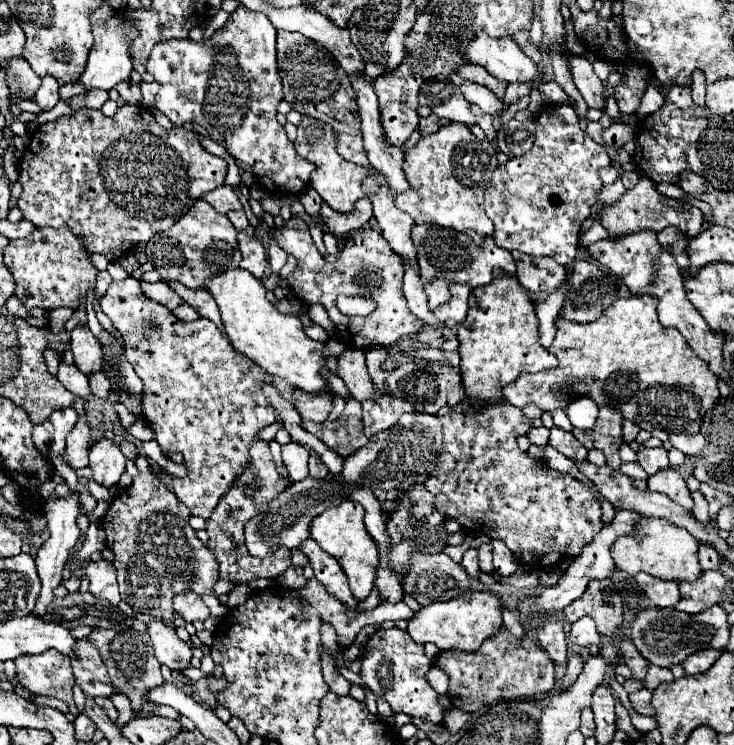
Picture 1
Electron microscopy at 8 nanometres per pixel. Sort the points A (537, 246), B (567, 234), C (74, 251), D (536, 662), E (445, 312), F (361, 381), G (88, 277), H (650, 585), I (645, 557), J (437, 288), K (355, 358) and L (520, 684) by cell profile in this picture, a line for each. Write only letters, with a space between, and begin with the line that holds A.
A B
C G
D L
E
F K
H
I
J

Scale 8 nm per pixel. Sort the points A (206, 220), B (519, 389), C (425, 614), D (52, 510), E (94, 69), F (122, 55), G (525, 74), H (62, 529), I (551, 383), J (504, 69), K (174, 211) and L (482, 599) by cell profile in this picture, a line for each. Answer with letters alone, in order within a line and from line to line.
A
B I
C L
D H
E F
G J
K

